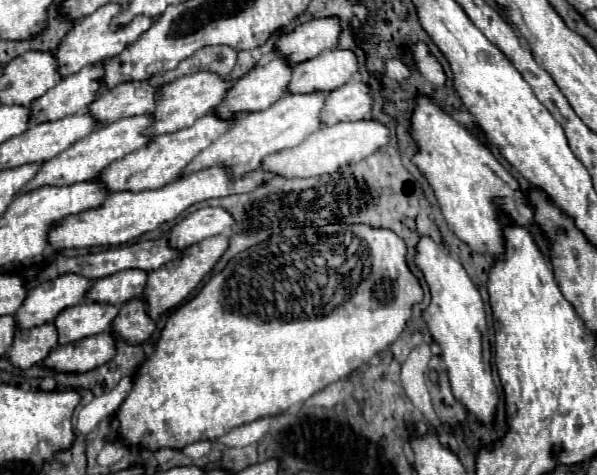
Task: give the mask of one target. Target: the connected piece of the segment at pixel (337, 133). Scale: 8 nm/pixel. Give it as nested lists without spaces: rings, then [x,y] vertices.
[[[374,120],[340,122],[336,126],[316,130],[312,136],[308,136],[302,144],[294,148],[280,150],[272,156],[266,156],[260,170],[272,172],[282,178],[310,178],[310,176],[334,174],[338,168],[360,162],[386,144],[388,144],[388,128],[382,126],[380,122],[374,122]]]

